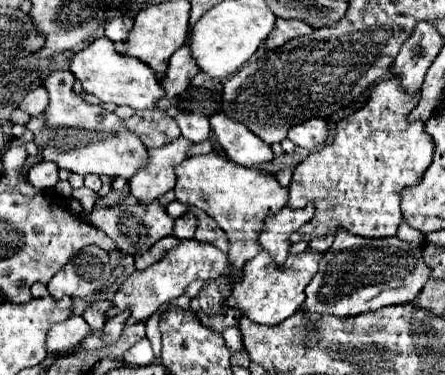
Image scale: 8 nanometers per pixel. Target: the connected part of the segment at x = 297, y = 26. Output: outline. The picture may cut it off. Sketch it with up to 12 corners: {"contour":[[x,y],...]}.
{"contour":[[276,19],[266,49],[310,35],[314,29],[300,19]]}

